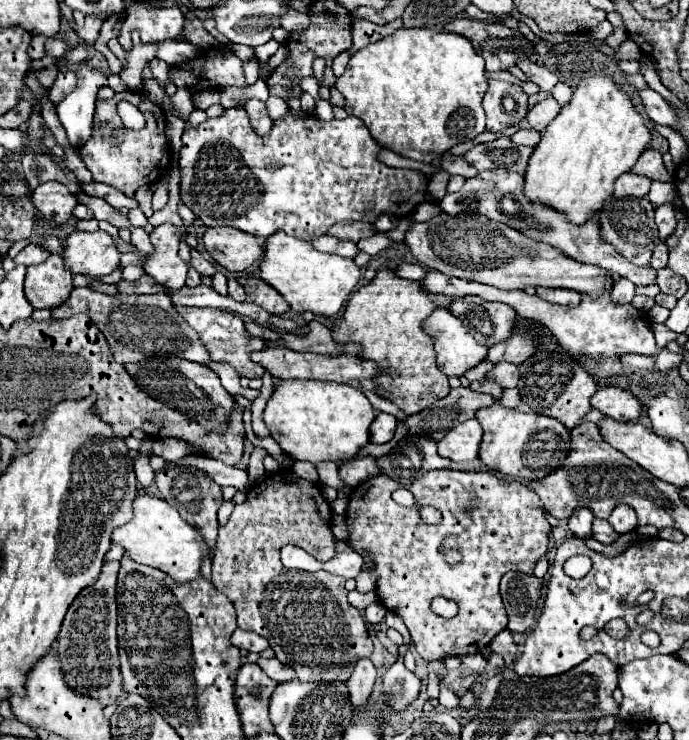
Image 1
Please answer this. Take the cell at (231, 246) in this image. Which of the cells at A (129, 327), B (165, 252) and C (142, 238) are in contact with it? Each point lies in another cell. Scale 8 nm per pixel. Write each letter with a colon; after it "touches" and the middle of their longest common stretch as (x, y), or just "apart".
A: apart
B: apart
C: apart

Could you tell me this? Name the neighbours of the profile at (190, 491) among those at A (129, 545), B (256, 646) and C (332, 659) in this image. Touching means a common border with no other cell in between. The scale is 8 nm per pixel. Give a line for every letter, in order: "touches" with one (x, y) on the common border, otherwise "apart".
A: touches (186, 521)
B: apart
C: touches (217, 537)

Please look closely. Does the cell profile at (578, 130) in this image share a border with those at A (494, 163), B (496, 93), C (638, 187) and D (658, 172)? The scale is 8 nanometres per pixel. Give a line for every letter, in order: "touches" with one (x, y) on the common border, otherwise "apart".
A: touches (527, 162)
B: apart
C: touches (616, 179)
D: touches (638, 158)

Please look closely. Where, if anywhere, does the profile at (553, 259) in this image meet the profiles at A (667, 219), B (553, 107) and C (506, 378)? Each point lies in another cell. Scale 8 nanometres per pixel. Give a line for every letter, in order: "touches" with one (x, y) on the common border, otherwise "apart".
A: apart
B: apart
C: apart

